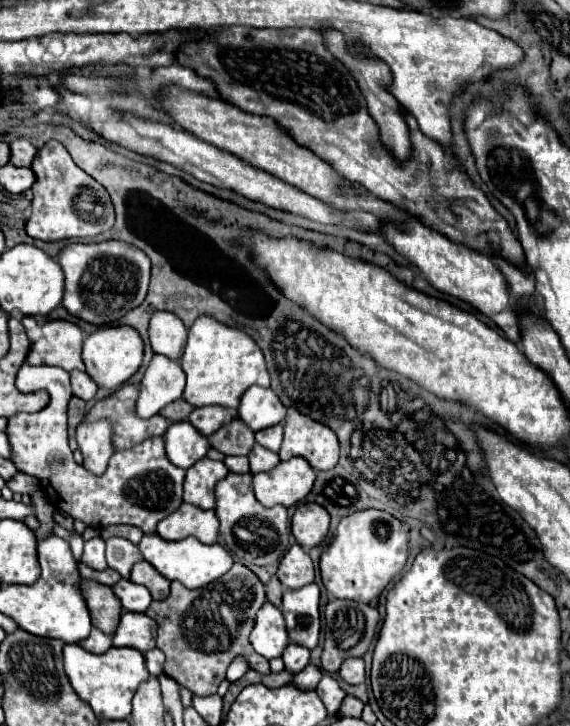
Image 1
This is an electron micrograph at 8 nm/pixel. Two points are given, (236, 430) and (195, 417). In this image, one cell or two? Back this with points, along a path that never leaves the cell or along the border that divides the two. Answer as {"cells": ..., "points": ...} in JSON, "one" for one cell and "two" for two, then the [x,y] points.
{"cells":"two","points":[[208,438],[221,429],[223,425],[228,425],[233,419],[237,418]]}

